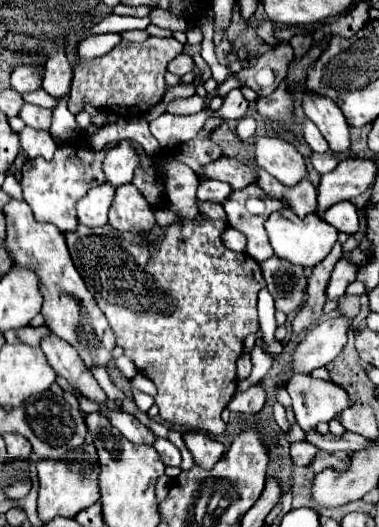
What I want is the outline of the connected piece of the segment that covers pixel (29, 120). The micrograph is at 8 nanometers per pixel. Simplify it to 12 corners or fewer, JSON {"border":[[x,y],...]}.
{"border":[[24,104],[18,114],[26,126],[48,130],[52,112]]}

